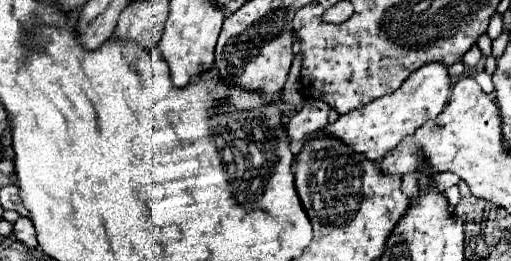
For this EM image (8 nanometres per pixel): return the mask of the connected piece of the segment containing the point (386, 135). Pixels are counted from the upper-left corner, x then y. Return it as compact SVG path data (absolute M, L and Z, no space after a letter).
M427 64L417 72L413 72L403 82L401 88L381 98L375 98L373 102L369 102L359 110L339 116L333 124L321 128L319 136L325 134L339 138L343 144L351 146L353 152L363 154L367 160L379 162L385 156L385 152L395 148L405 136L415 132L427 120L437 118L443 106L449 102L449 96L451 96L451 78L447 68L443 68L443 64Z

